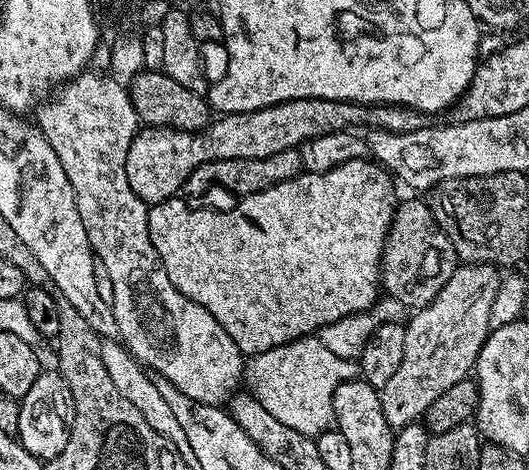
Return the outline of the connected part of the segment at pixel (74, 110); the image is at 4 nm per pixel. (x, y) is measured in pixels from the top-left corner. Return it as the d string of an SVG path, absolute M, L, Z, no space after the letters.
M81 73L68 80L39 108L38 126L46 141L50 141L50 149L58 153L62 169L66 169L66 177L78 201L78 217L82 217L82 225L86 225L86 237L98 262L106 265L110 273L110 285L114 285L110 306L120 330L119 338L140 364L155 372L161 380L170 381L170 385L177 387L186 397L198 403L227 404L230 399L228 391L234 390L240 379L242 383L245 378L245 356L238 345L234 345L230 333L214 321L212 314L174 289L174 281L166 277L166 269L150 241L149 204L136 196L130 178L130 156L134 151L138 120L129 88L118 85L118 81L107 74L88 74Z

